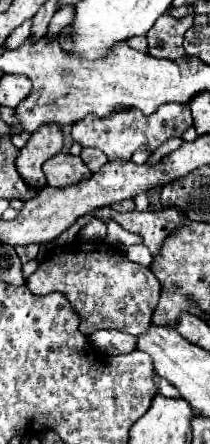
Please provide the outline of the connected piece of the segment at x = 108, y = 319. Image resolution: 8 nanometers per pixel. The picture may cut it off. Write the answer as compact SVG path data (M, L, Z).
M72 242L54 248L48 260L44 260L26 280L26 286L36 296L50 292L64 294L80 318L80 332L84 336L108 328L128 332L132 336L146 334L160 296L160 282L152 276L150 268L132 264L122 250L106 242Z

